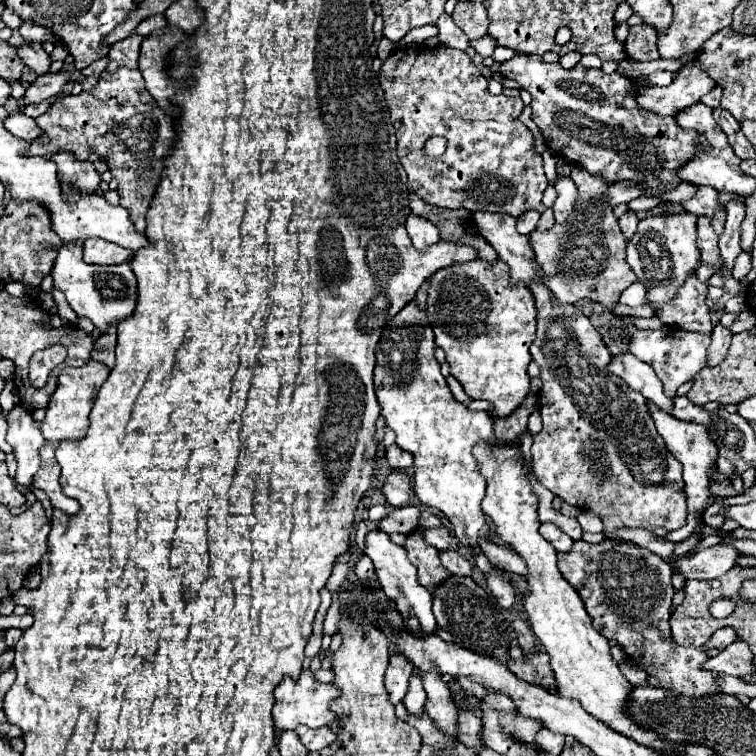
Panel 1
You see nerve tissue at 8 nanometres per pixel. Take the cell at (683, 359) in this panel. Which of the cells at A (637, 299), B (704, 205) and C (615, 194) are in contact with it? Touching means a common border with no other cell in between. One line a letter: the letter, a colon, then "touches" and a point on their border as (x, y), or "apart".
A: apart
B: apart
C: apart

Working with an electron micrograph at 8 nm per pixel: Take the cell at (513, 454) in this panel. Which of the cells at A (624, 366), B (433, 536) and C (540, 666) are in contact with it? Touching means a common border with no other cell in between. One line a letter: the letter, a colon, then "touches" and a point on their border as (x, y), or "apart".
A: apart
B: apart
C: touches (550, 667)

